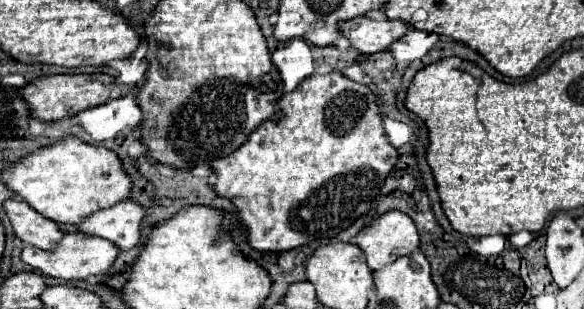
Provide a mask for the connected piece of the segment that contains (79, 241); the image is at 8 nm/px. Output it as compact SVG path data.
M71 232L71 234L65 234L63 240L59 242L59 246L49 252L39 250L31 244L25 244L25 248L21 252L21 260L47 276L57 276L63 280L85 280L85 278L89 278L89 274L93 274L93 276L105 274L117 260L119 252L121 250L115 248L109 240L103 240L99 236L79 236L79 232Z

